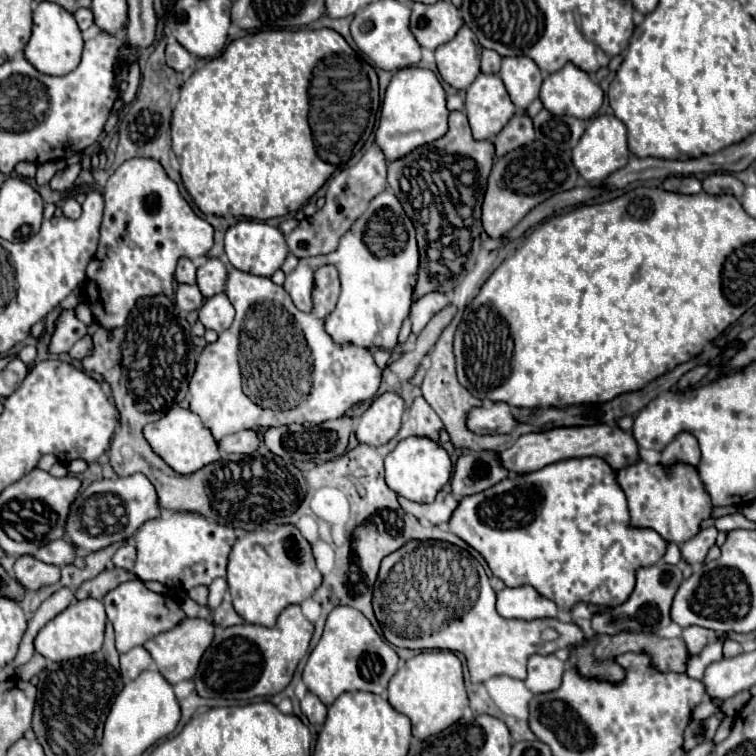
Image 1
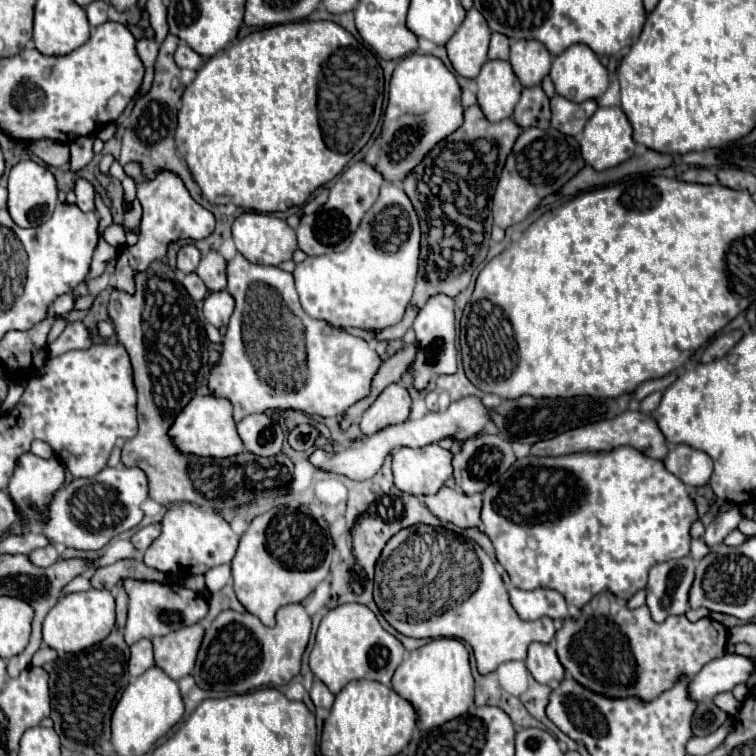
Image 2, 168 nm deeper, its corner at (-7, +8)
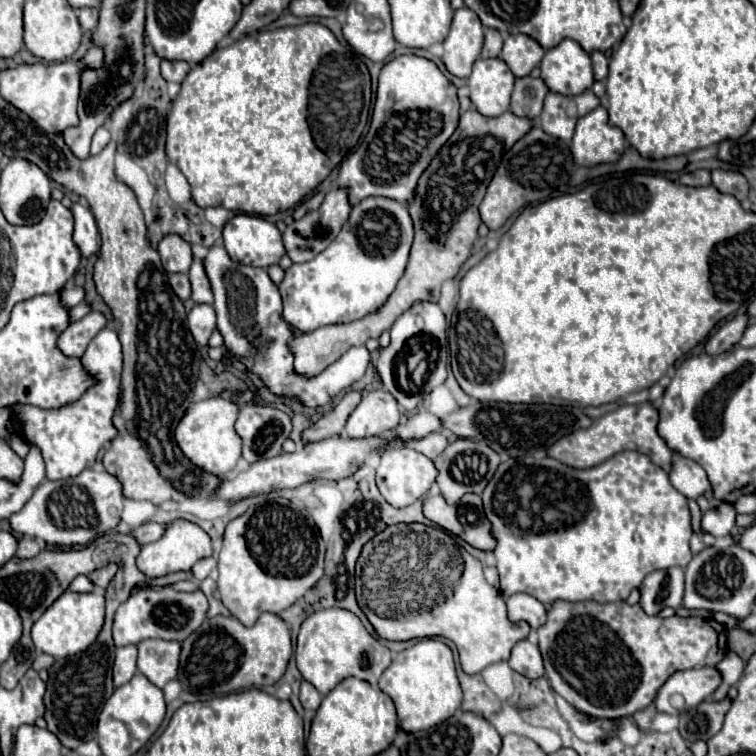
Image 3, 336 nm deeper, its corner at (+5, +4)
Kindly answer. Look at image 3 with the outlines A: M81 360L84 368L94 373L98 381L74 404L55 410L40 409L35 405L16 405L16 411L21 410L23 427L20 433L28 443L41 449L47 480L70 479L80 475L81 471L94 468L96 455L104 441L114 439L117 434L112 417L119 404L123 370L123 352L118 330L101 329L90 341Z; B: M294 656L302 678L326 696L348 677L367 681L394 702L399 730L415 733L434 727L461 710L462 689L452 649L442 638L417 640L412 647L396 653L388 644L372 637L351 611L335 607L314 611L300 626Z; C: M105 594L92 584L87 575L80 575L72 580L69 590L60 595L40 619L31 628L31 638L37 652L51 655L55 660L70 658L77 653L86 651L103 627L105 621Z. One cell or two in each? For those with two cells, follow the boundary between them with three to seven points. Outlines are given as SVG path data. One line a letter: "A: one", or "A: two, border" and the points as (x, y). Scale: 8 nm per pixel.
A: one
B: two, border (394, 653), (389, 664), (377, 680), (376, 685), (378, 687)
C: two, border (96, 589), (85, 592), (69, 590)

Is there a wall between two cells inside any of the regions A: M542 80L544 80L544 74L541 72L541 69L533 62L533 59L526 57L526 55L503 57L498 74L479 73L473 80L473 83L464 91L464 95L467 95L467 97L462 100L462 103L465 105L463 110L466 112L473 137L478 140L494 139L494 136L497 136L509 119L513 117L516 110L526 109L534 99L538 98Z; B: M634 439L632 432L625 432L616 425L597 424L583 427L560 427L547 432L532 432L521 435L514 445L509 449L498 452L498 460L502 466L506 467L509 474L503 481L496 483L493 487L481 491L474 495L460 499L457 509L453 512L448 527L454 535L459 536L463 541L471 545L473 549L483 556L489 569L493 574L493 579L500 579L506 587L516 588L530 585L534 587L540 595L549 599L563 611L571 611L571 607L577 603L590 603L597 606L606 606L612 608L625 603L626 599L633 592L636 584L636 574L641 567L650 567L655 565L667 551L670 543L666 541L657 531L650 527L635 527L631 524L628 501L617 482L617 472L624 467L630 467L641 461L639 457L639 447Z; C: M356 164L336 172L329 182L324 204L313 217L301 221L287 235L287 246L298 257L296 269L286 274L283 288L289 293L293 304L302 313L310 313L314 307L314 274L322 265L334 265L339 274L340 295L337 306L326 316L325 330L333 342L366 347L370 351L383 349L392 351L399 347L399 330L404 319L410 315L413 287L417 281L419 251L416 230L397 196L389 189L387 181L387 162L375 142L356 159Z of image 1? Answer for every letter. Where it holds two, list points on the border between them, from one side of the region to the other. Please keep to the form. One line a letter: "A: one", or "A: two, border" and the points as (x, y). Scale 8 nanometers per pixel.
A: two, border (498, 73), (504, 89), (516, 109)
B: two, border (618, 471), (600, 456), (591, 455), (557, 460), (528, 472), (509, 473)
C: two, border (388, 189), (379, 192), (368, 203), (334, 250), (300, 260)

